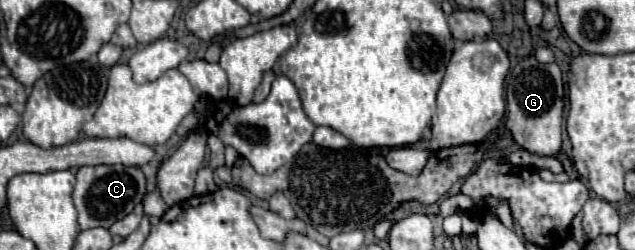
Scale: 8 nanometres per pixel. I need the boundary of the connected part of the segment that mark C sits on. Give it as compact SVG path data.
M98 165L98 167L80 167L76 173L76 185L72 191L74 207L78 211L80 231L104 227L110 229L114 221L120 221L144 199L146 195L146 179L138 167L126 169L122 165Z

